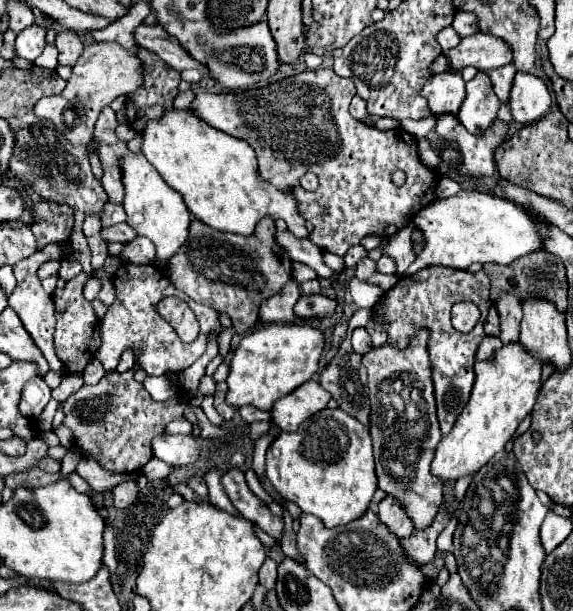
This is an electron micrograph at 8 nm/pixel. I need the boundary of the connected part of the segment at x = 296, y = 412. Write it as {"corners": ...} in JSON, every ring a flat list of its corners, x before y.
{"corners":[[307,381,289,393,289,397,279,399,273,405,271,417,283,431,295,431,305,419,325,409,329,399,331,395,317,381]]}

